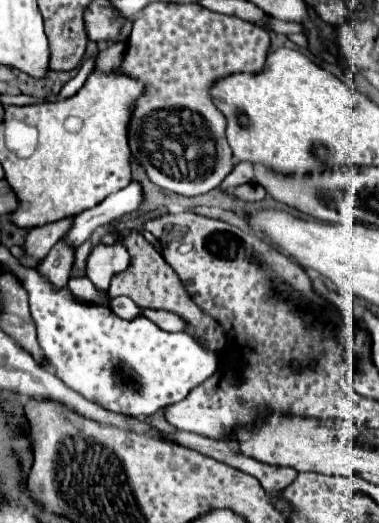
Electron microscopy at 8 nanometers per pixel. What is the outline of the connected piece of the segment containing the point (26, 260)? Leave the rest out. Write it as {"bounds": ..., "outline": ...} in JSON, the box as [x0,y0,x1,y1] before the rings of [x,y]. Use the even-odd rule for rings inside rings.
{"bounds":[18,219,72,269],"outline":[[[64,219],[64,221],[56,221],[52,225],[42,225],[36,229],[30,229],[26,239],[24,239],[24,257],[18,259],[20,265],[28,267],[28,269],[36,269],[42,259],[48,255],[48,251],[52,249],[54,243],[60,241],[60,237],[70,229],[72,219]]]}

